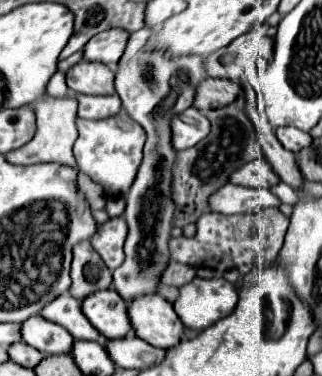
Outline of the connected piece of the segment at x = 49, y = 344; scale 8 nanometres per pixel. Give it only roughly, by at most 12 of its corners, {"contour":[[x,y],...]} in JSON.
{"contour":[[31,316],[23,342],[47,354],[71,354],[75,338],[59,324]]}

